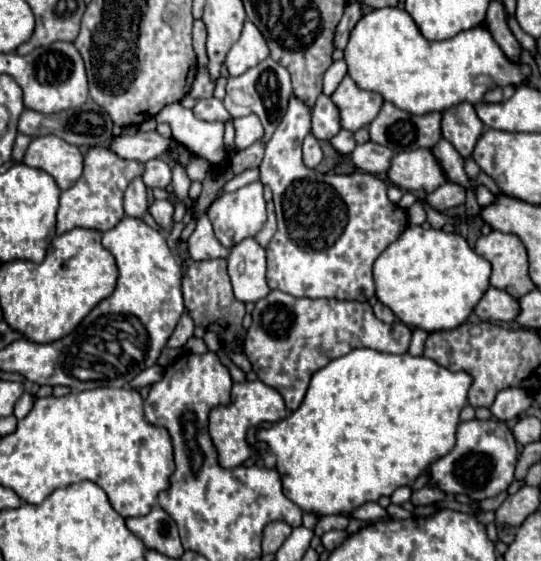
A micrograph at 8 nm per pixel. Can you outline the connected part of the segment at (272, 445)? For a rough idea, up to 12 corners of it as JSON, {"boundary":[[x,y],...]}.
{"boundary":[[354,349],[260,429],[318,517],[456,443],[472,377]]}

